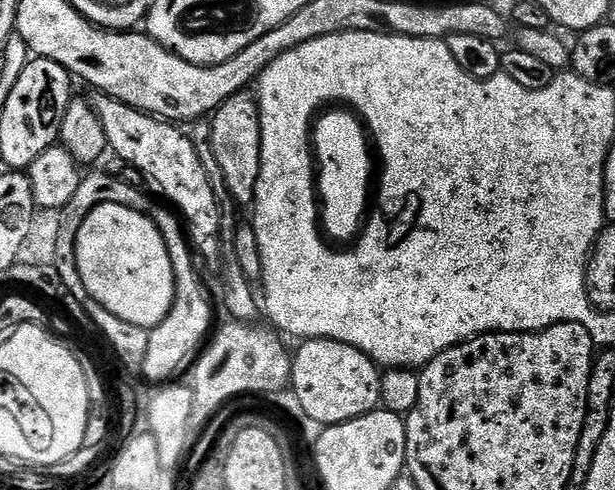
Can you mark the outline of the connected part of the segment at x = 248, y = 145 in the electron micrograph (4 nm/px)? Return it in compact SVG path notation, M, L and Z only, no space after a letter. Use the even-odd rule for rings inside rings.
M248 90L240 91L211 116L209 151L221 170L221 179L229 195L237 203L252 204L253 190L259 181L261 168L261 114L256 98Z

